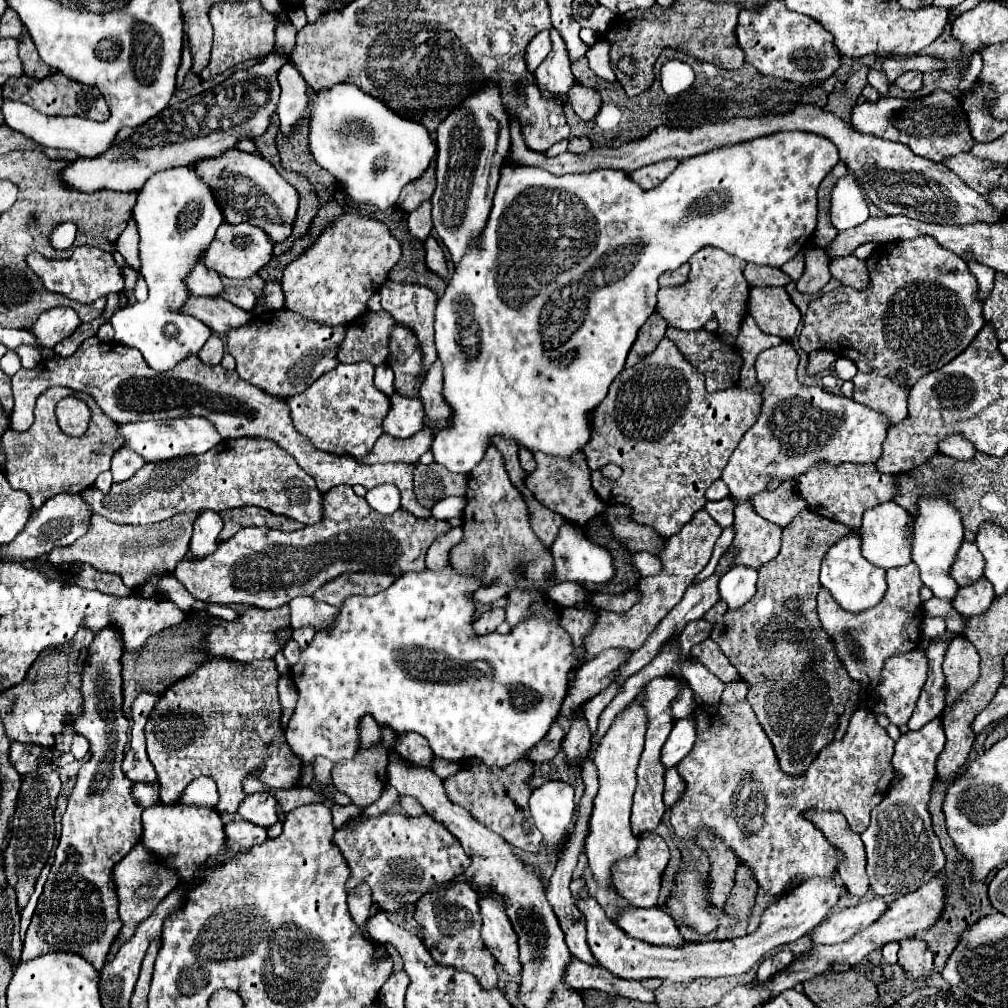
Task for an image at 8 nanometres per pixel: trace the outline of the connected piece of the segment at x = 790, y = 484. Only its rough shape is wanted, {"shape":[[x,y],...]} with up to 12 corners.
{"shape":[[793,480],[755,494],[759,516],[783,528],[807,508]]}

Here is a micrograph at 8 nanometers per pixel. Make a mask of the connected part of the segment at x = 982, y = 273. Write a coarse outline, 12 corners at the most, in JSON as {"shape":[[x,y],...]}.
{"shape":[[969,262],[979,282],[977,298],[985,300],[993,290],[995,270]]}

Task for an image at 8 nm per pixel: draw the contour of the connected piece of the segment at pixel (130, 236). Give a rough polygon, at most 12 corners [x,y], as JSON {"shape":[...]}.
{"shape":[[135,220],[117,240],[117,252],[139,272],[139,232]]}

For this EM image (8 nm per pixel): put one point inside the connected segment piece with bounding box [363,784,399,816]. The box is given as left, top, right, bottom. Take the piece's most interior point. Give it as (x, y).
(389, 797)

